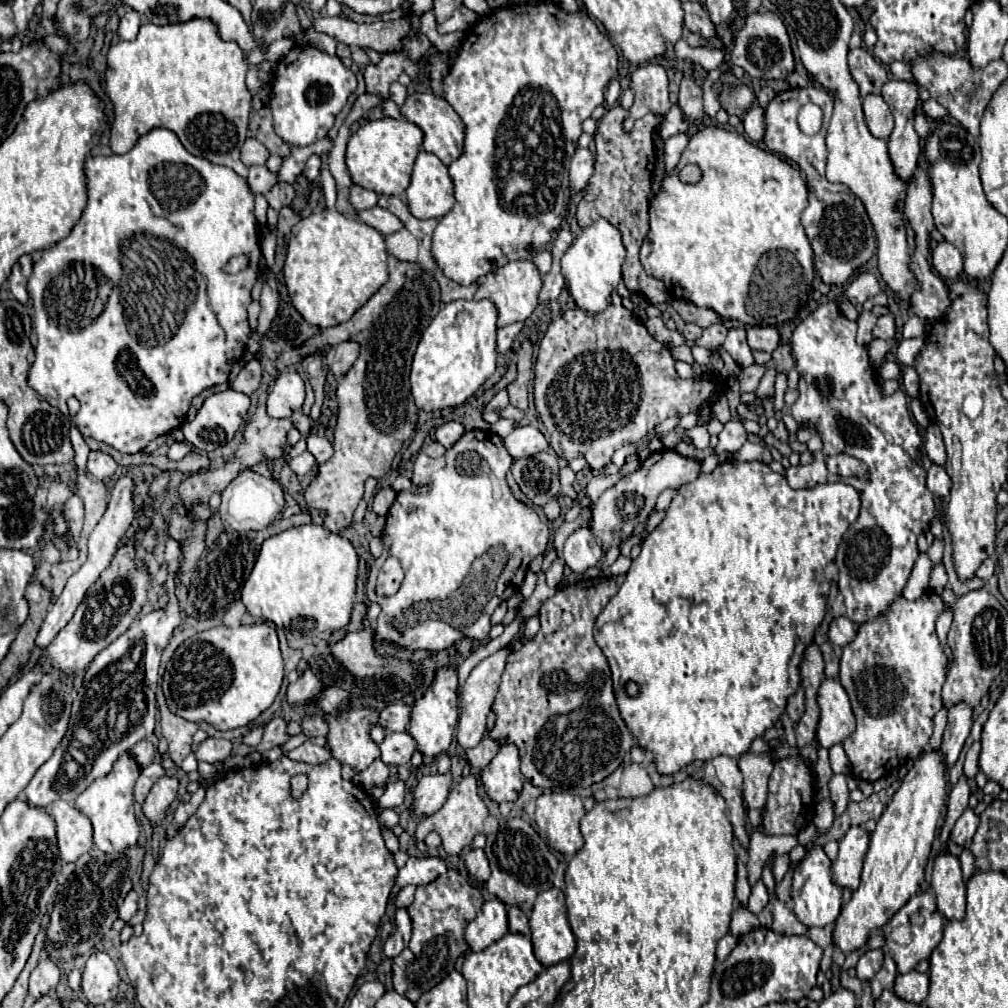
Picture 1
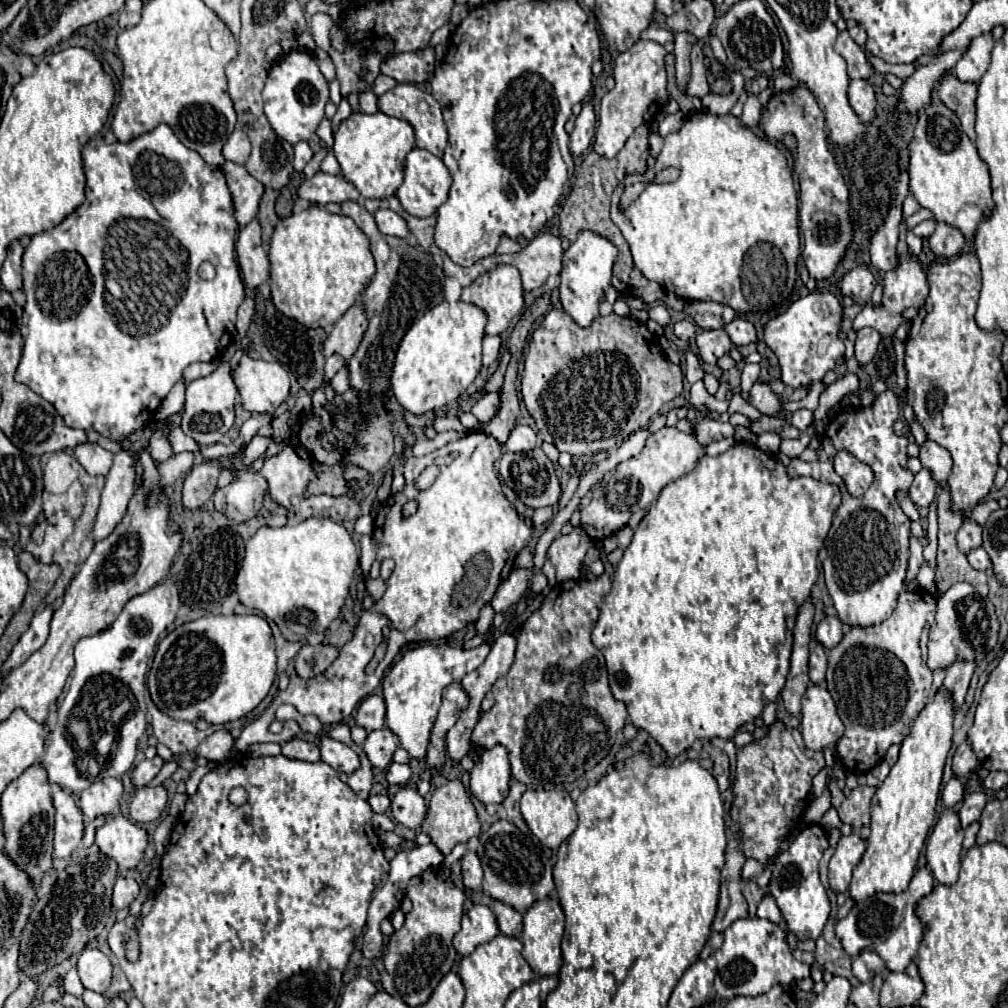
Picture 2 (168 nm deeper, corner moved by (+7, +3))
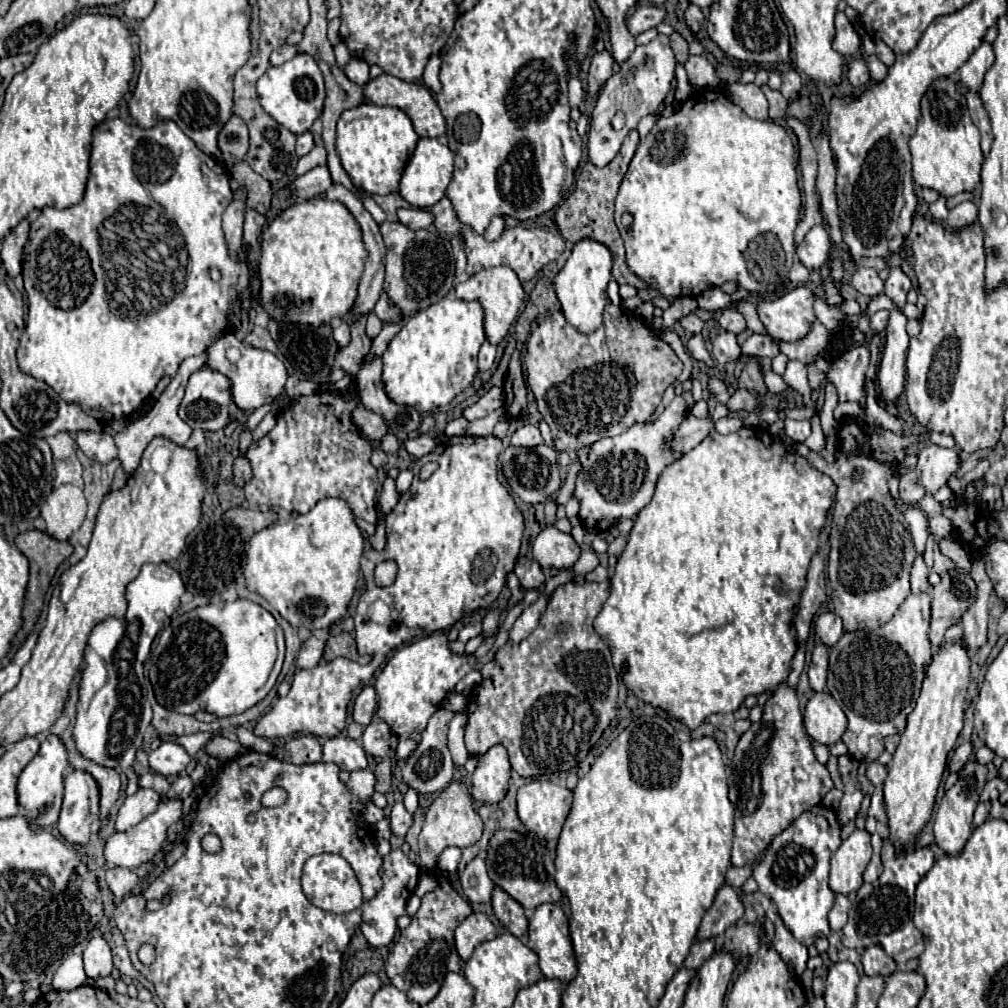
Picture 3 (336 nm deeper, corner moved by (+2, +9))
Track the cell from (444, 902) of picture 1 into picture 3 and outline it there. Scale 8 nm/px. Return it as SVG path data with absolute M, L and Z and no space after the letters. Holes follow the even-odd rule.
M441 886L437 890L427 892L421 898L419 912L411 918L411 924L401 930L399 942L393 944L387 956L385 972L395 988L407 994L409 1000L417 1004L431 1002L445 978L447 972L459 972L461 970L461 958L455 950L455 928L473 912L471 904L461 898L461 894L453 886Z

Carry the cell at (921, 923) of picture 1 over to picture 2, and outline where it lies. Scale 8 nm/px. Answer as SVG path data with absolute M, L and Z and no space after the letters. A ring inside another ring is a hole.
M918 866L908 890L900 894L876 892L864 902L856 902L852 910L836 922L836 936L842 942L842 948L856 956L860 950L874 950L886 962L890 972L904 972L906 966L918 956L918 946L924 934L924 926L916 916L916 902L924 898L934 888L934 878L926 866Z

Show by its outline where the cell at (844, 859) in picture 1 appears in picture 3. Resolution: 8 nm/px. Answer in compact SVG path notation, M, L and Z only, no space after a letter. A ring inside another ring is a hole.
M855 830L831 858L829 886L837 894L851 894L863 884L863 870L871 860L871 842L867 830Z

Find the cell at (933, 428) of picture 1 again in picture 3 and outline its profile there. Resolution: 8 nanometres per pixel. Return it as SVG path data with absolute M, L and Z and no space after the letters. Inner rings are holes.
M927 444L919 452L917 470L927 494L935 494L947 484L947 480L959 470L961 458L955 448L943 448L937 444Z

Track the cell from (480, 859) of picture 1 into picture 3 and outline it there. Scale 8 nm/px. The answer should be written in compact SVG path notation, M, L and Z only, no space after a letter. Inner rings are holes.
M477 856L473 858L467 868L463 870L461 878L459 878L465 896L469 898L469 902L479 902L479 904L487 904L491 900L491 892L495 888L495 884L491 882L491 878L487 876L487 868L485 862Z

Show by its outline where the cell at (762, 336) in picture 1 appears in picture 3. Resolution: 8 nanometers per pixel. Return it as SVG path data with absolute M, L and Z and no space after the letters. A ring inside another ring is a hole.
M727 308L727 310L723 310L723 314L721 314L721 318L719 318L719 326L721 326L723 330L733 332L733 334L741 334L741 332L745 330L745 318L743 318L743 314L739 314L737 310Z

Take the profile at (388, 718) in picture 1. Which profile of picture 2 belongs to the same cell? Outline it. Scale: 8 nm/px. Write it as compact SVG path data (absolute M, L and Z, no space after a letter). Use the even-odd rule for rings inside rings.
M370 694L362 700L356 712L356 724L362 726L366 732L378 730L384 726L384 700L382 696Z

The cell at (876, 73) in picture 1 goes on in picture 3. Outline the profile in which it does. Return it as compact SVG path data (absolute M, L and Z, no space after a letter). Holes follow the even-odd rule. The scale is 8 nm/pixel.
M837 12L837 16L835 16L835 30L837 30L837 34L833 40L833 48L839 50L847 62L851 62L861 52L861 38L853 30L853 24L847 20L847 16L843 12Z

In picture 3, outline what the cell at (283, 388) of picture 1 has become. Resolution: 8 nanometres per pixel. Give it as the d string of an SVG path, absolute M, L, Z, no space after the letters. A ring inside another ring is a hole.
M223 334L215 344L207 348L207 354L209 354L207 368L231 378L233 400L245 412L253 412L263 404L271 404L275 398L279 398L279 394L285 388L285 380L287 380L285 364L275 354L247 346L241 340L237 340L233 334Z

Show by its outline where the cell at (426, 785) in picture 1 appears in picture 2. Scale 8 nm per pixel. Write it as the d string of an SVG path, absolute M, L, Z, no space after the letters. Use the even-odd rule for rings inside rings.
M410 786L400 788L394 794L390 810L392 810L392 816L398 824L402 824L406 828L412 828L412 830L416 830L422 824L424 816L426 816L424 798Z

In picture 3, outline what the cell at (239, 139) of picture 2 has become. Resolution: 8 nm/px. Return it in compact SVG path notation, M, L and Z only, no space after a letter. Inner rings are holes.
M231 116L219 134L219 148L223 152L223 162L227 168L241 162L249 150L249 132L239 116Z

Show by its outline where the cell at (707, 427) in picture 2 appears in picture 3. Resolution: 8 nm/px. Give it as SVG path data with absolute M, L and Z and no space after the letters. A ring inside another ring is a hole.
M687 414L685 420L681 422L677 434L671 440L671 448L677 452L689 452L691 448L695 448L699 442L703 442L709 432L713 430L713 420L707 418L697 418L693 414Z

